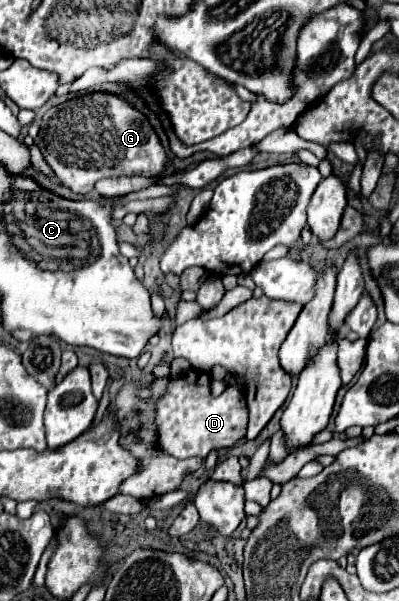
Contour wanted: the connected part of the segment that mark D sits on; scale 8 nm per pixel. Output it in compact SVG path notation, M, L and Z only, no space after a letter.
M188 368L180 378L168 382L166 394L160 396L156 408L156 436L158 450L174 458L206 458L212 450L232 448L246 436L248 426L248 408L244 392L236 386L228 386L224 394L212 396L210 392L210 374L204 370Z

